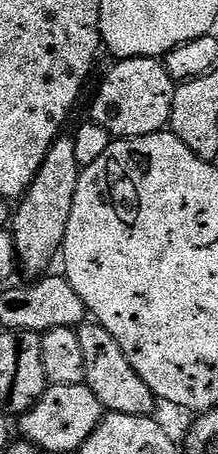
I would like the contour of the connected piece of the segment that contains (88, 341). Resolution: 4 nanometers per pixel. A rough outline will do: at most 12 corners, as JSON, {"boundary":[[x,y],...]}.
{"boundary":[[93,320],[77,327],[85,385],[103,411],[151,417],[152,388],[116,336]]}

